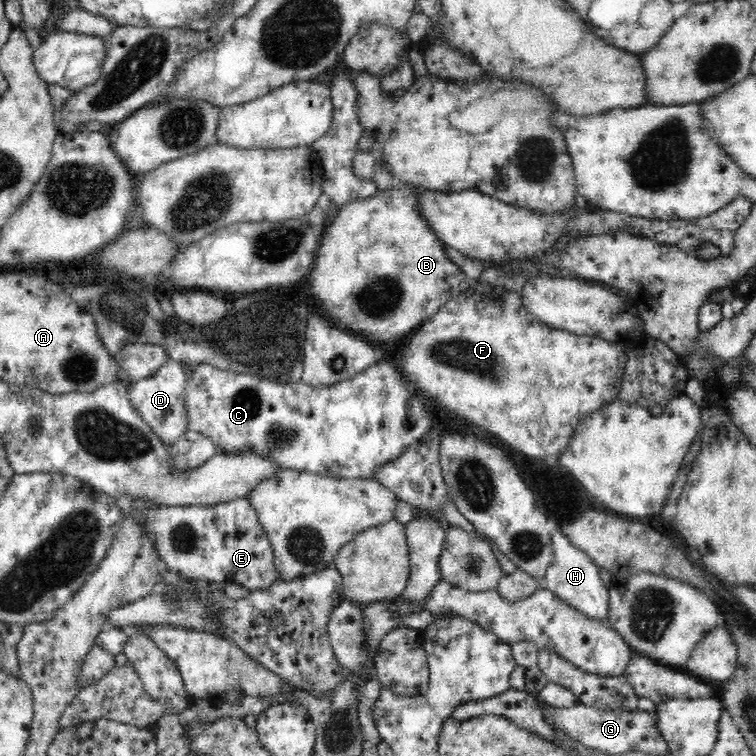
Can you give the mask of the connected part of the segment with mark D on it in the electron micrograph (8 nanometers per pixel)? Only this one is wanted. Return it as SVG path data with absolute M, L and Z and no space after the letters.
M169 359L153 375L139 378L136 384L127 384L131 405L151 426L160 440L169 447L176 444L182 435L188 434L188 411L185 403L186 380L184 368L178 362Z

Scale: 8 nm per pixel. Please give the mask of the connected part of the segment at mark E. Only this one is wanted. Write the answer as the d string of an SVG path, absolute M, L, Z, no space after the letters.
M237 498L215 505L160 506L150 509L147 518L141 530L149 534L149 540L153 542L157 555L166 567L178 571L182 576L220 584L237 582L251 591L267 589L278 578L270 539L248 498Z

